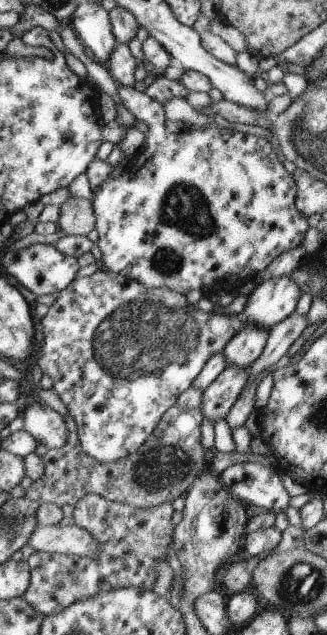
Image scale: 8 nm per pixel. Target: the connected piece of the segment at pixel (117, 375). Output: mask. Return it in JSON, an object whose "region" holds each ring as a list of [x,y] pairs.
{"region":[[[99,268],[95,273],[88,277],[75,277],[67,287],[55,295],[55,301],[48,306],[48,311],[44,317],[40,318],[40,347],[38,347],[38,357],[34,361],[35,373],[37,375],[48,375],[52,380],[52,391],[56,393],[58,398],[66,409],[68,415],[76,427],[77,439],[81,446],[82,452],[89,457],[96,459],[98,462],[112,462],[120,460],[129,454],[135,453],[140,445],[152,433],[158,421],[163,417],[164,411],[175,405],[177,396],[191,387],[193,380],[197,377],[200,369],[203,369],[204,362],[214,353],[221,352],[227,345],[227,342],[241,329],[245,324],[255,324],[261,328],[270,329],[277,322],[283,321],[290,313],[293,313],[295,306],[301,295],[298,285],[288,277],[288,275],[280,275],[280,277],[271,277],[268,281],[262,281],[254,287],[254,290],[247,295],[246,305],[238,315],[222,315],[216,311],[210,313],[200,313],[200,309],[192,309],[186,305],[185,297],[181,294],[172,292],[167,288],[146,288],[138,281],[128,279],[123,275],[109,272],[103,268]]]}

